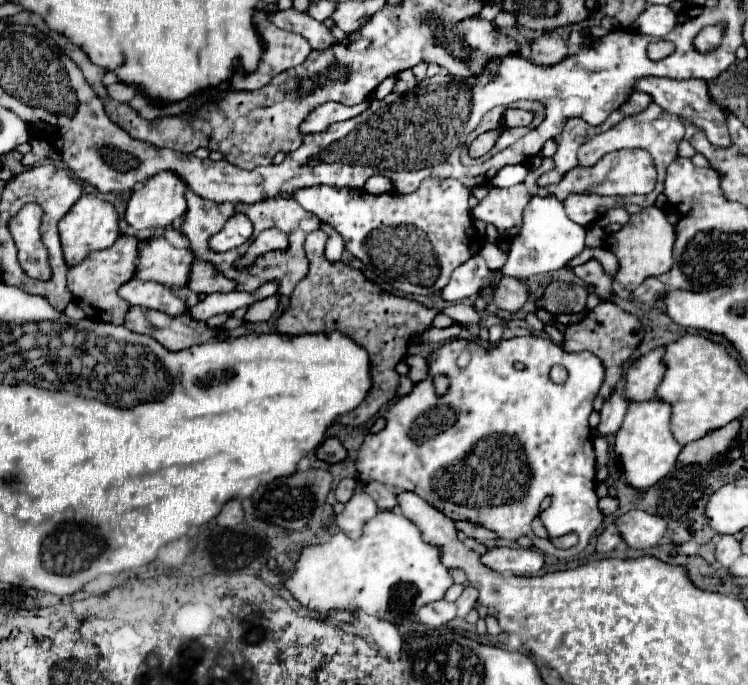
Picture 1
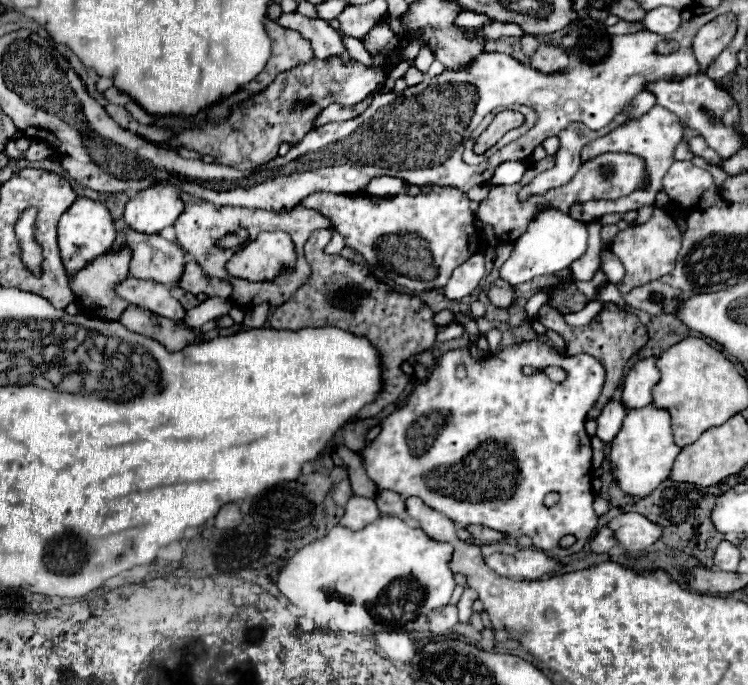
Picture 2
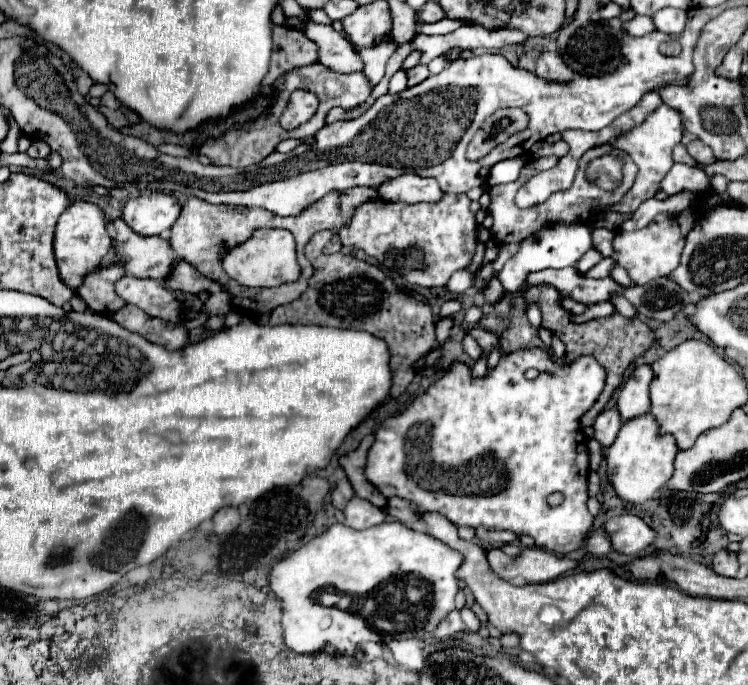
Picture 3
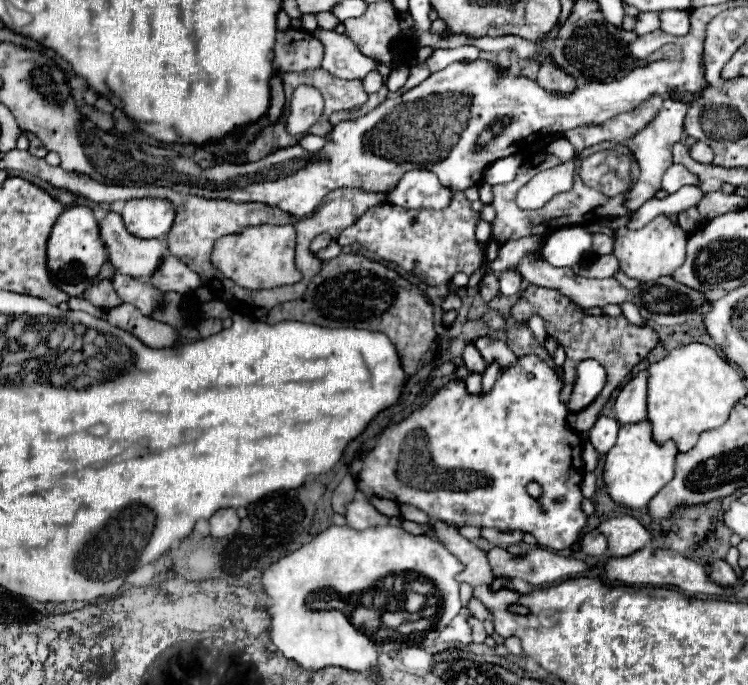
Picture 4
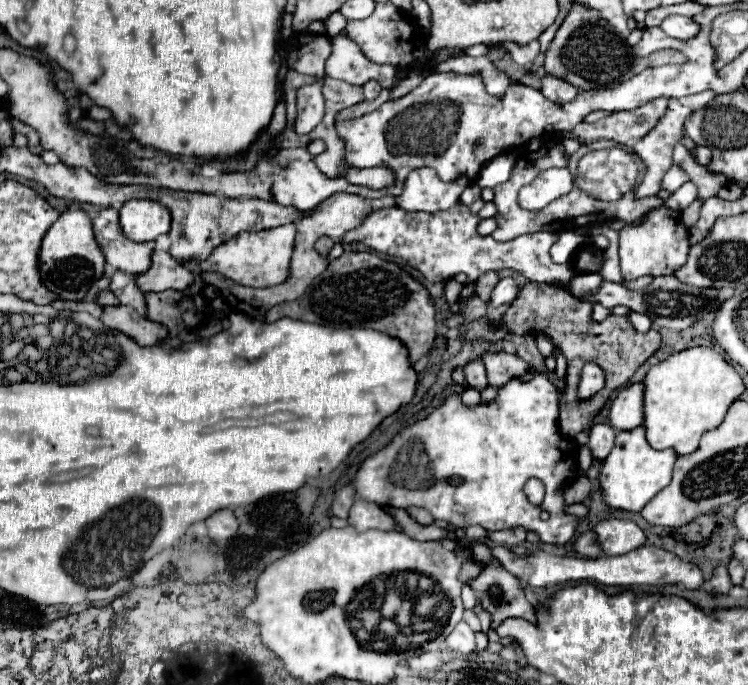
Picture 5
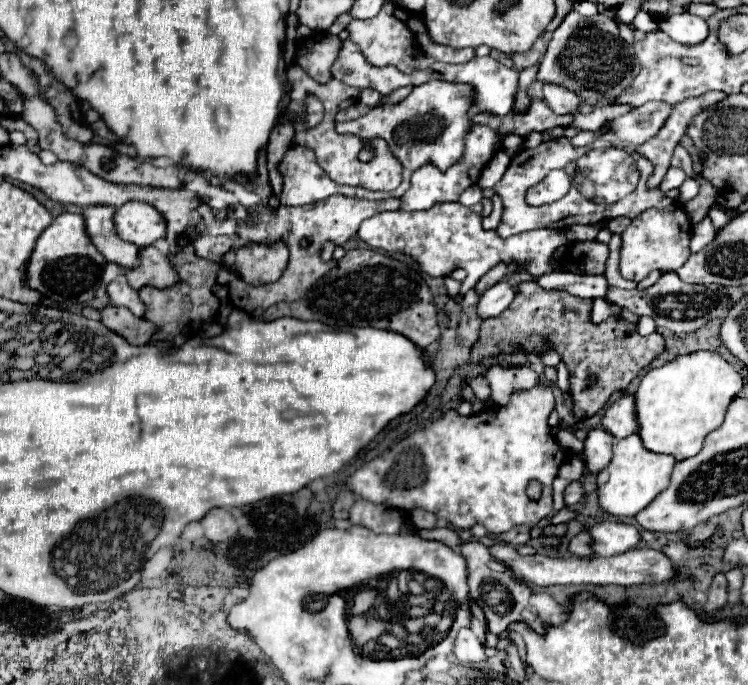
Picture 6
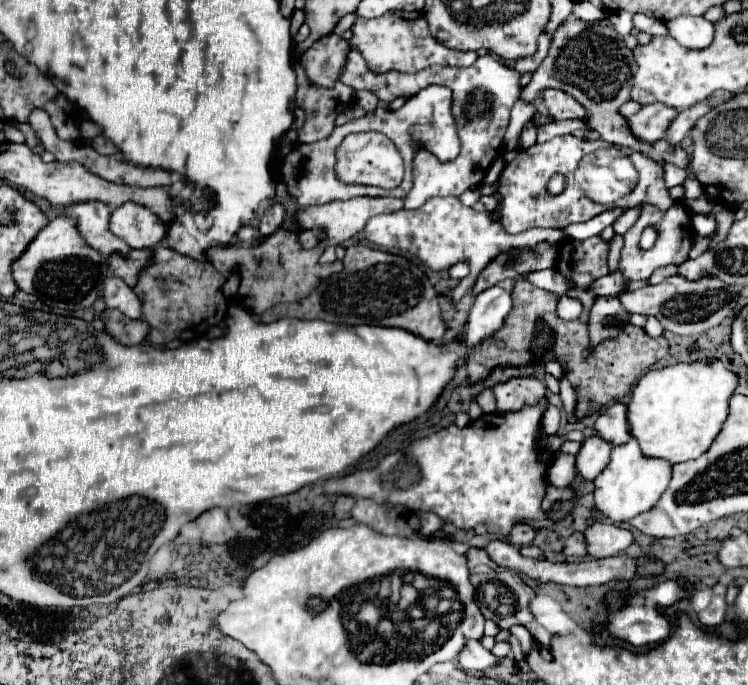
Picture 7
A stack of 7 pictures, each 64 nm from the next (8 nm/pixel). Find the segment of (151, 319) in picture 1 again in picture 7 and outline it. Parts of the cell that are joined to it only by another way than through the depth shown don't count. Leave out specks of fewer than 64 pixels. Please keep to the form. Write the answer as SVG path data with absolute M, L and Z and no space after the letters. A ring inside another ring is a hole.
M106 308L100 316L102 316L104 324L106 324L106 332L116 342L120 342L122 346L136 346L150 332L150 326L146 322L142 322L142 320L130 320L126 316L122 316L114 308Z

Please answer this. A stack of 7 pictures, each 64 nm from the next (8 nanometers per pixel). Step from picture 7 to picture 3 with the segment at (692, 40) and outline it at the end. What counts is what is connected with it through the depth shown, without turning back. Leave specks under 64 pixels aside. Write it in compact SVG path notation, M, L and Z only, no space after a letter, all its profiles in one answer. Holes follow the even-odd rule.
M658 10L658 14L652 14L656 30L664 34L680 34L686 28L686 10Z

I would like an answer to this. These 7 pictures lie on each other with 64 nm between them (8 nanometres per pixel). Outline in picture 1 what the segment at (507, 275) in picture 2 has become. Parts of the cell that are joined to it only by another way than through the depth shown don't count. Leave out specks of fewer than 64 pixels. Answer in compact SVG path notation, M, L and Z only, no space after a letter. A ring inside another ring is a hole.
M534 196L524 212L524 226L520 234L512 240L512 248L508 252L508 260L502 266L502 276L510 276L516 280L528 280L536 274L554 272L566 268L572 258L576 258L586 246L586 228L572 222L564 206L556 198L538 198Z

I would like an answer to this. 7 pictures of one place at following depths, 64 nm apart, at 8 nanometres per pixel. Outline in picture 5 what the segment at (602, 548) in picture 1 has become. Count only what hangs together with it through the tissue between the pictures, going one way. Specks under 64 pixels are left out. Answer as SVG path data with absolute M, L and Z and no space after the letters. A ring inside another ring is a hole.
M584 532L574 540L574 552L588 556L588 558L600 558L602 550L598 546L598 538L594 532Z

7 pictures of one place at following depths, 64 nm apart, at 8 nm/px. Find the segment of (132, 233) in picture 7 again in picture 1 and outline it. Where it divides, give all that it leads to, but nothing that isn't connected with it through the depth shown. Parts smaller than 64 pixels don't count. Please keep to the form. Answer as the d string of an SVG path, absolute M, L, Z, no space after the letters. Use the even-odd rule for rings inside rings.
M170 172L156 174L154 178L150 178L150 182L146 182L130 196L124 212L124 220L138 232L154 232L158 228L166 228L186 212L184 192L186 192L186 186L182 186L182 180L176 174L170 174Z

